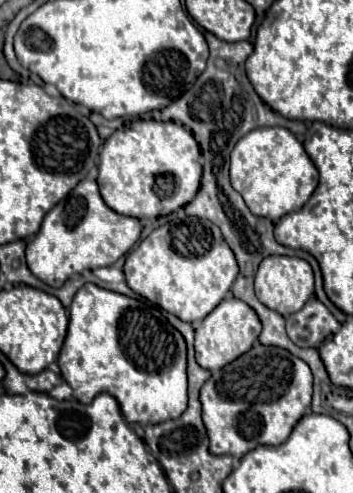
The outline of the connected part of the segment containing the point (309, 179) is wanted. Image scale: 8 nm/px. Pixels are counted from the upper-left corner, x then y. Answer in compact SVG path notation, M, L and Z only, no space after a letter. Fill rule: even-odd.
M262 127L246 133L230 153L230 181L248 209L272 221L298 211L318 185L318 171L302 143L284 127Z

